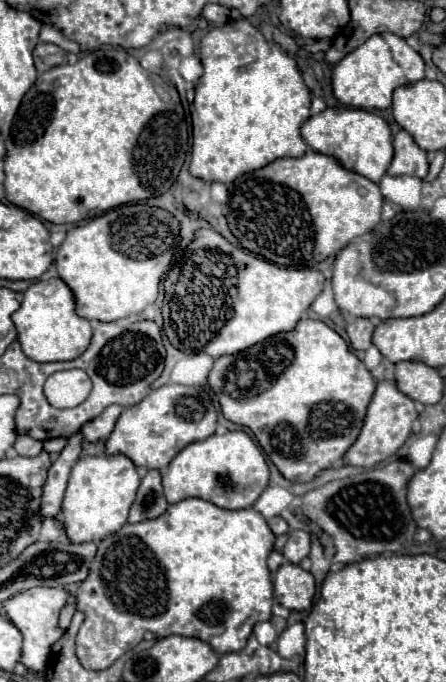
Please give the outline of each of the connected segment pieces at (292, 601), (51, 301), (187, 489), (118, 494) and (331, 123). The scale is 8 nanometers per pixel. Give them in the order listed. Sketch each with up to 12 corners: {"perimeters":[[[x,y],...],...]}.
{"perimeters":[[[284,562],[274,576],[274,594],[288,610],[308,610],[314,576]],[[62,278],[38,280],[12,314],[34,362],[78,358],[92,326]],[[244,430],[188,444],[162,476],[170,504],[254,506],[268,464]],[[82,456],[62,520],[100,542],[128,520],[140,476],[118,456]],[[326,108],[302,124],[306,144],[380,182],[392,132],[378,114]]]}

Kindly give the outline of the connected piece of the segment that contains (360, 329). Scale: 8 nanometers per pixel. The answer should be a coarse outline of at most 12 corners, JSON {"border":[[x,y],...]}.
{"border":[[352,318],[346,332],[354,350],[372,346],[374,322]]}

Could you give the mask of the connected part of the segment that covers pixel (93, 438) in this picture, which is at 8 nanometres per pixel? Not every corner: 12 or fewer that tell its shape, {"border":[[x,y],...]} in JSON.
{"border":[[108,406],[98,418],[80,428],[88,444],[106,440],[122,406]]}

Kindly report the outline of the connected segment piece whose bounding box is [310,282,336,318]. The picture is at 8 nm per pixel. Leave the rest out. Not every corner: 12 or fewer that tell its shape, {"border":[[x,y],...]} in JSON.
{"border":[[330,282],[312,302],[310,312],[328,318],[336,310]]}

